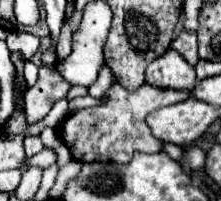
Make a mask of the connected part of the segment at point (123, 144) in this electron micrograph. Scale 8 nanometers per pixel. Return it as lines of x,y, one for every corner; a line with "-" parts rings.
143,83
136,91
129,92
121,84
109,88
109,102
99,108
79,108
65,116
59,126
59,136
63,144
69,148
73,160
77,162
113,162
127,164
133,158
133,152
161,152
163,142
155,140
151,130
147,128
147,114
155,108
169,106
175,102
183,102
191,96
191,90
173,90
173,88
157,88

